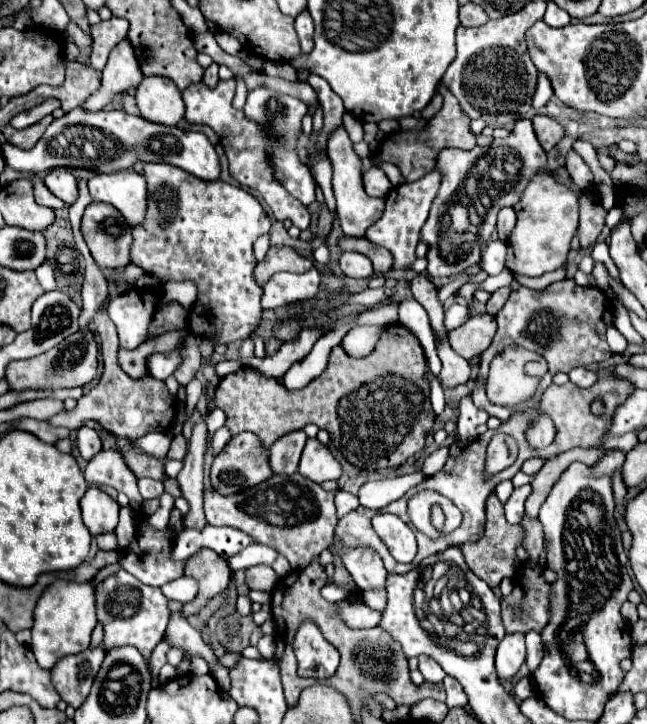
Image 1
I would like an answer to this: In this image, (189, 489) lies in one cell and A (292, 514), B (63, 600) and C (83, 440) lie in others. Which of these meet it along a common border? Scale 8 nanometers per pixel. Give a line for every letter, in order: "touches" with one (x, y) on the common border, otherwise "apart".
A: touches (203, 507)
B: apart
C: apart

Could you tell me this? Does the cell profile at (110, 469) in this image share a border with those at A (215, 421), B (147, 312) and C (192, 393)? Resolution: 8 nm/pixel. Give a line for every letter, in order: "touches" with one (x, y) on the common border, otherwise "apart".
A: apart
B: apart
C: apart

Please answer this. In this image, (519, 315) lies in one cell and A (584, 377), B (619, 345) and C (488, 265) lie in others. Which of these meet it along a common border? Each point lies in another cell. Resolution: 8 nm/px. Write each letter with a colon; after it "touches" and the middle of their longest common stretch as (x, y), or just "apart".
A: touches (577, 367)
B: touches (606, 338)
C: apart

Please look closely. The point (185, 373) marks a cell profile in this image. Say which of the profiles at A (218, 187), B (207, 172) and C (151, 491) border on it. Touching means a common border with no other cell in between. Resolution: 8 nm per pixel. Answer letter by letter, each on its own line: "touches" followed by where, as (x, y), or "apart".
A: touches (196, 335)
B: apart
C: apart

